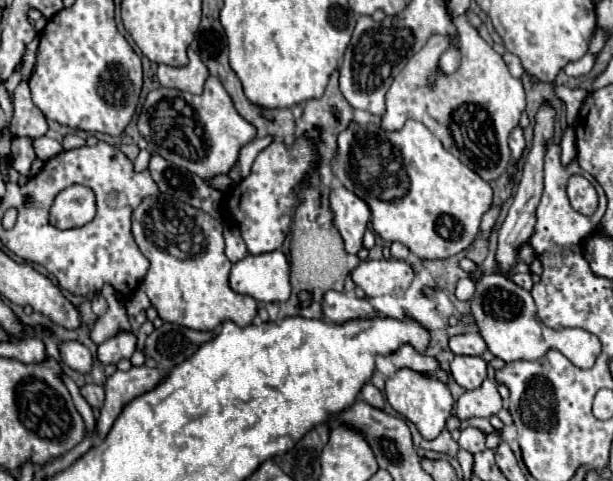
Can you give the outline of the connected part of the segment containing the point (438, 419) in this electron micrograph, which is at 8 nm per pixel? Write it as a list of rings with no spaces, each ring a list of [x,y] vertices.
[[[408,368],[398,370],[392,378],[386,380],[386,400],[398,414],[408,418],[418,428],[424,440],[438,438],[438,434],[444,430],[446,420],[452,416],[452,404],[454,404],[446,384],[434,380],[434,376],[422,376]]]

